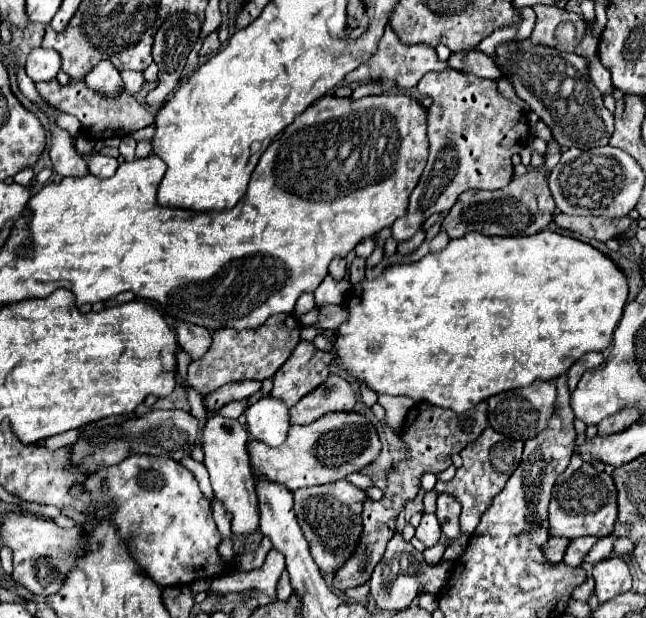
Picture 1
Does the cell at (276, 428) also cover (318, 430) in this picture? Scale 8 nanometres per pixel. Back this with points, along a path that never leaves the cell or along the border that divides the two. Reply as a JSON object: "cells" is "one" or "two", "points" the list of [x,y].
{"cells":"two","points":[[250,439],[266,443],[266,446],[281,446],[281,443],[285,442],[286,436],[289,434],[289,429],[292,427],[292,424]]}

